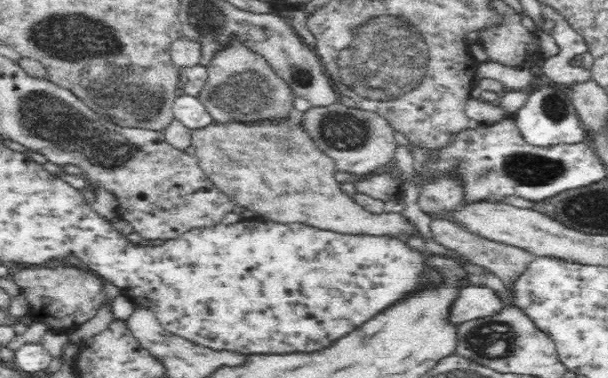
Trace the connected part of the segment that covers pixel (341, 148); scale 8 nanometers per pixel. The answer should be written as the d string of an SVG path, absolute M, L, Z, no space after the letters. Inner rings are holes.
M335 102L327 107L311 107L302 114L303 125L307 128L308 134L312 136L319 150L327 153L337 163L337 170L347 173L357 173L357 175L369 175L375 171L389 170L391 165L395 166L395 137L391 135L393 129L389 123L378 113L363 111L355 107L347 107L345 104Z

